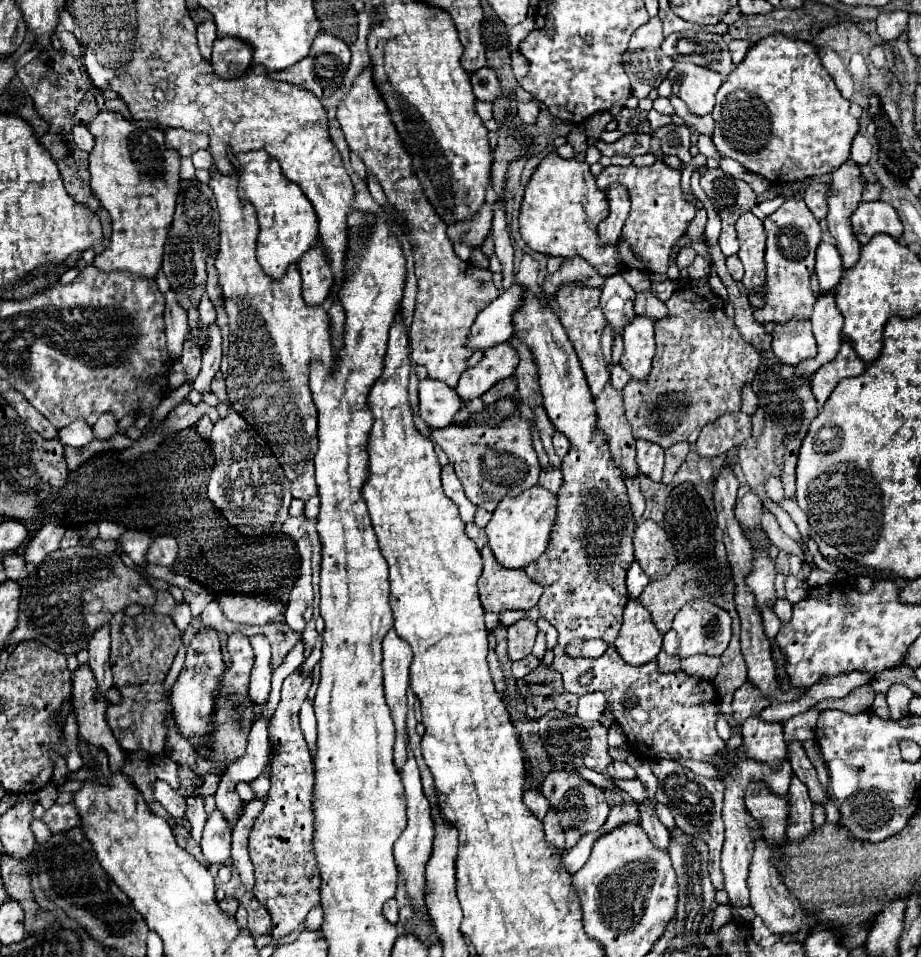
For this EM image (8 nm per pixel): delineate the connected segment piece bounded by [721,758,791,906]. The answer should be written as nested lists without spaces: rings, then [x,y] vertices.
[[[741,758],[737,760],[729,770],[727,774],[723,776],[723,786],[725,786],[725,800],[723,800],[723,822],[725,822],[725,844],[723,844],[723,854],[721,854],[721,872],[723,872],[723,884],[725,884],[725,890],[729,894],[729,904],[733,906],[747,906],[749,904],[749,890],[747,890],[747,870],[749,870],[749,864],[751,864],[751,858],[753,858],[753,848],[755,848],[755,836],[763,836],[763,826],[759,826],[761,822],[753,818],[753,814],[747,810],[745,806],[745,790],[749,784],[765,784],[767,788],[771,788],[771,792],[775,796],[785,796],[785,790],[787,790],[787,780],[791,780],[791,766],[787,764],[781,764],[779,768],[767,768],[767,766],[751,766],[751,760],[749,758]]]

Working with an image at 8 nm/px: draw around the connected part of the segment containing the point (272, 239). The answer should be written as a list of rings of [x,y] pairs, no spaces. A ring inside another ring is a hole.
[[[255,150],[255,152],[245,152],[237,156],[239,168],[239,200],[249,202],[255,208],[257,222],[259,222],[259,236],[257,236],[257,260],[263,268],[263,272],[273,278],[281,280],[291,264],[297,264],[301,256],[317,244],[317,212],[313,210],[313,204],[307,200],[303,190],[289,182],[281,168],[279,162],[273,160],[267,152]]]

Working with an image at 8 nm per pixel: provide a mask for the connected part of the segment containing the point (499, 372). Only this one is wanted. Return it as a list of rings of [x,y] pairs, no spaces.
[[[509,340],[505,344],[487,348],[483,360],[477,366],[467,368],[463,372],[463,376],[455,386],[455,392],[463,400],[473,400],[483,392],[487,392],[495,382],[513,376],[517,364],[519,364],[519,352],[511,346]]]

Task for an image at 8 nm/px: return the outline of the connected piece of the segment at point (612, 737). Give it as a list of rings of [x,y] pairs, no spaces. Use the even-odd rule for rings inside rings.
[[[613,722],[613,724],[609,726],[609,746],[621,746],[621,744],[625,744],[625,734],[623,734],[623,730],[619,728],[619,724]]]

